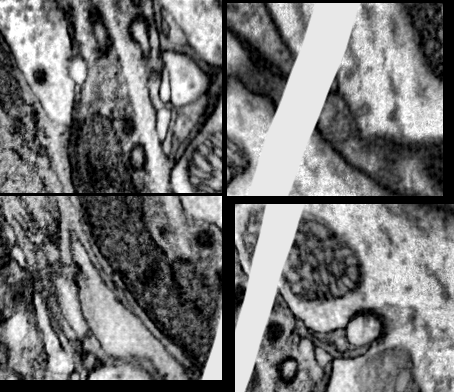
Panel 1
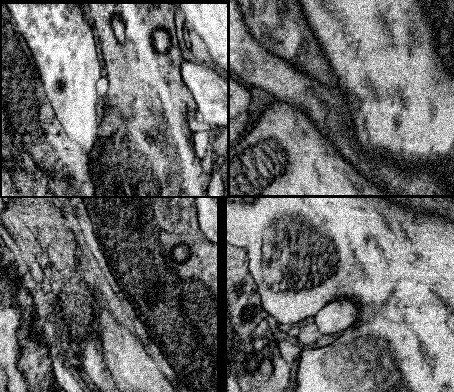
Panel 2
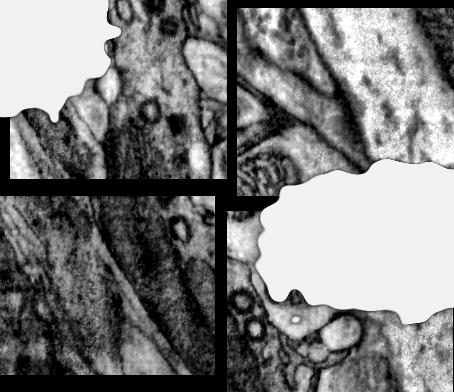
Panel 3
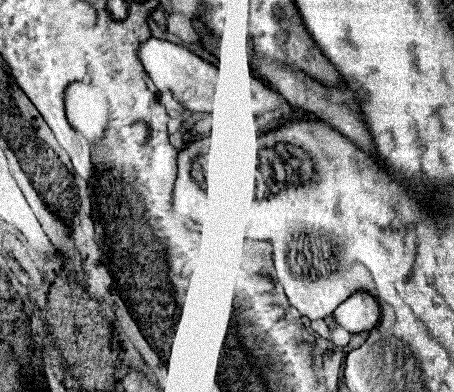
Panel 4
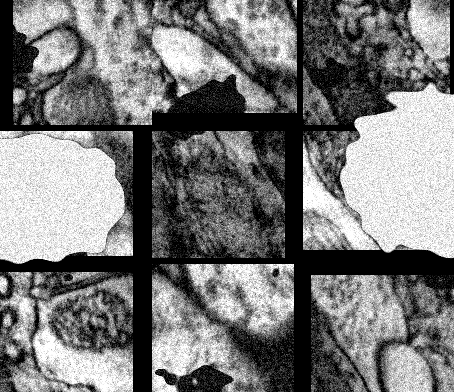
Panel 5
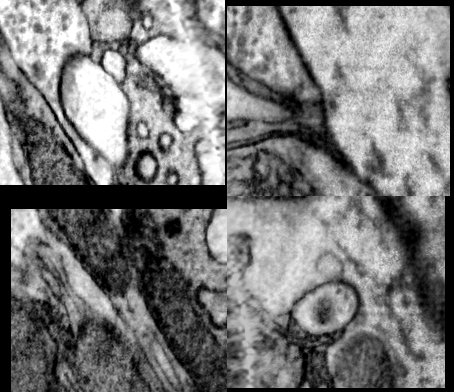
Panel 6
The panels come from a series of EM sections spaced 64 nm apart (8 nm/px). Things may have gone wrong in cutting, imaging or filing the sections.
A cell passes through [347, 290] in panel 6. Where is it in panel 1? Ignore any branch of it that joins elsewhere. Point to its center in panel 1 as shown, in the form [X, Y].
[365, 329]

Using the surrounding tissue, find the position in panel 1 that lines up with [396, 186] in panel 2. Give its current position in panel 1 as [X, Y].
[401, 189]

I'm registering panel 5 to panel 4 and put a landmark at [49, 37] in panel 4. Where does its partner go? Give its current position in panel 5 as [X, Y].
[379, 304]

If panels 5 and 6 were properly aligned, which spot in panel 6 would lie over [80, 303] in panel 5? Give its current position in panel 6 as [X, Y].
[236, 160]

